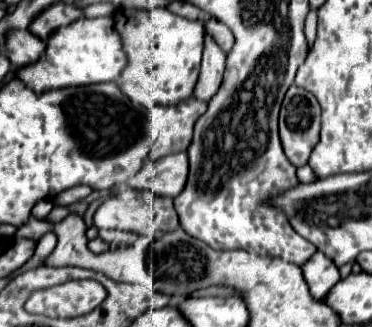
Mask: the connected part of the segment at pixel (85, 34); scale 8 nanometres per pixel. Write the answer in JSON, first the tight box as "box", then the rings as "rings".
{"box":[16,18,126,92],"rings":[[[82,18],[74,20],[74,24],[66,24],[66,28],[58,28],[54,36],[44,40],[46,52],[38,64],[28,64],[26,68],[18,68],[16,76],[34,92],[48,92],[54,88],[70,88],[70,86],[86,86],[98,82],[114,82],[126,66],[126,54],[122,52],[122,42],[118,32],[112,28],[112,18]]]}

